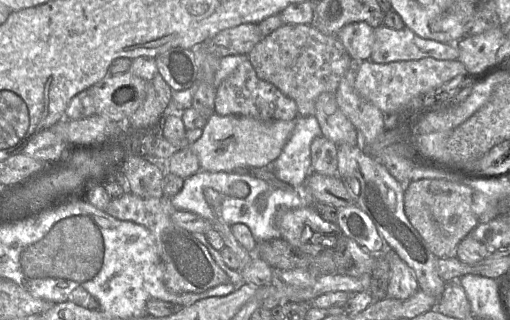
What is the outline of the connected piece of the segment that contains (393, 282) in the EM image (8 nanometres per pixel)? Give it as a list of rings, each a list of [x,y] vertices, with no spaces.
[[[390,250],[390,268],[387,297],[406,299],[419,290],[413,270],[393,250]]]

